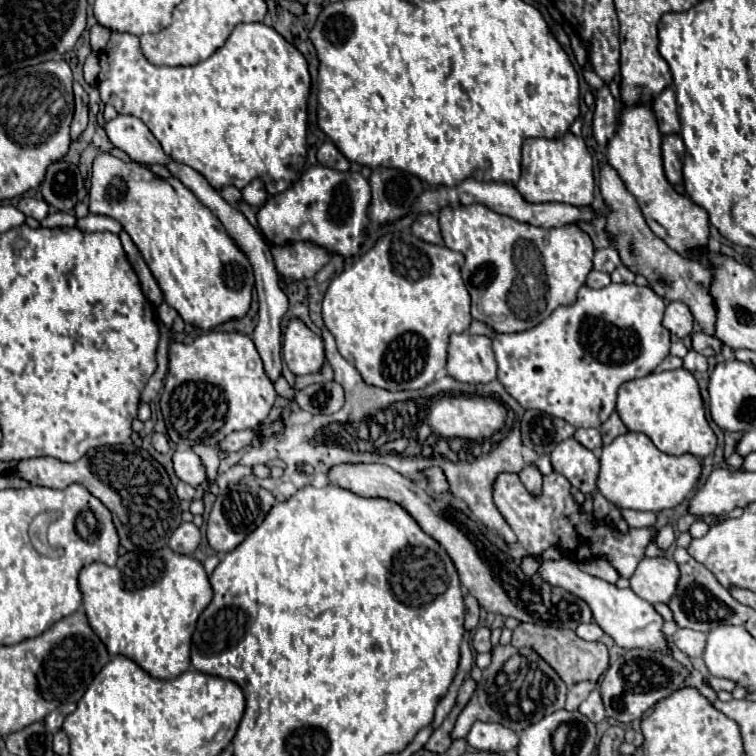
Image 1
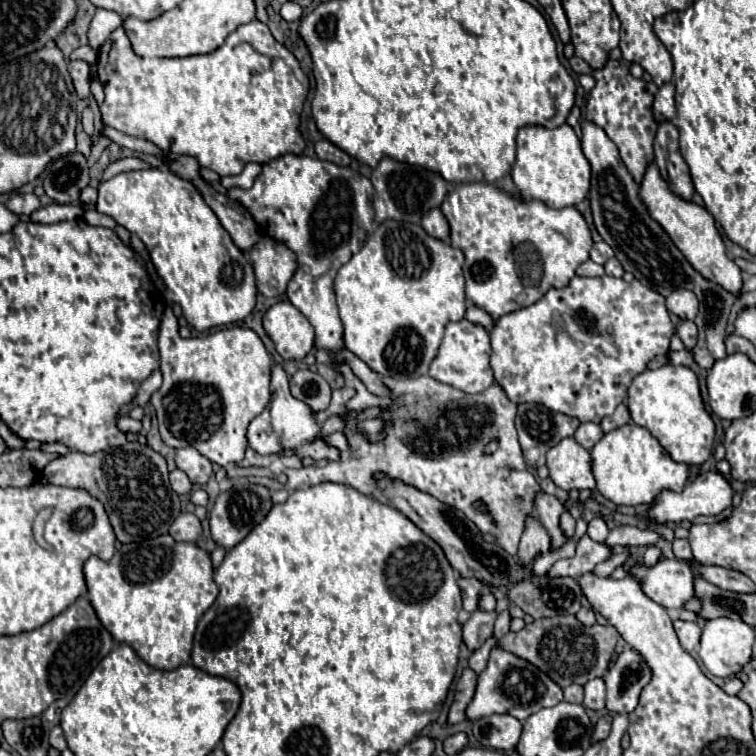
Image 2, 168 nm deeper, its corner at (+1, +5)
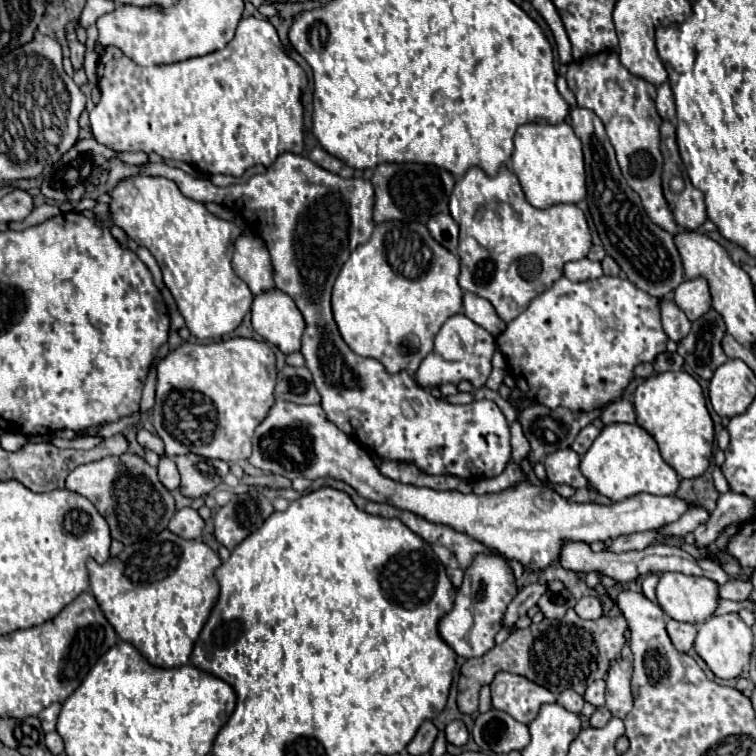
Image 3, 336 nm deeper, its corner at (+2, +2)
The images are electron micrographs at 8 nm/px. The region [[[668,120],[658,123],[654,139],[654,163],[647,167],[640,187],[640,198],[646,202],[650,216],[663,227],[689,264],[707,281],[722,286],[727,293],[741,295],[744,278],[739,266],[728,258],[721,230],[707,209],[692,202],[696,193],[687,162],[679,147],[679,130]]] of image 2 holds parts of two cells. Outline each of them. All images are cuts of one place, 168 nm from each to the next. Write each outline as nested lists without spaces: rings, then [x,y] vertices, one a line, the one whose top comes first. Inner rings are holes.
[[[668,120],[658,123],[654,139],[654,164],[661,178],[679,198],[691,201],[696,193],[687,162],[679,147],[679,130]]]
[[[652,163],[647,167],[643,181],[640,187],[640,198],[646,202],[646,206],[650,211],[650,216],[655,222],[663,227],[663,230],[669,234],[671,240],[681,254],[685,256],[689,264],[703,276],[707,281],[722,286],[727,293],[731,293],[738,297],[741,295],[744,278],[741,274],[739,266],[728,258],[726,246],[723,238],[721,238],[721,230],[717,227],[715,219],[709,214],[707,209],[697,205],[695,202],[686,201],[676,194],[673,194],[667,182],[661,178],[659,170]]]

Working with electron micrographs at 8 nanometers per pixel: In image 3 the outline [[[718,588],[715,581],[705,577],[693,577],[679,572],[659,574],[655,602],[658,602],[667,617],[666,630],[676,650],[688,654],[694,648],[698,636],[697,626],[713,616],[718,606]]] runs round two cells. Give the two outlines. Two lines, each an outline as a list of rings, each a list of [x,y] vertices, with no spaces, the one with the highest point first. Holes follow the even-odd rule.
[[[664,572],[659,574],[655,602],[658,602],[666,617],[698,626],[713,616],[719,602],[718,588],[718,584],[709,578],[693,577],[679,572]]]
[[[667,617],[666,630],[676,650],[688,654],[698,636],[697,626]]]

